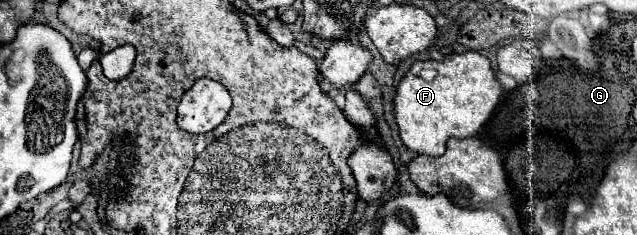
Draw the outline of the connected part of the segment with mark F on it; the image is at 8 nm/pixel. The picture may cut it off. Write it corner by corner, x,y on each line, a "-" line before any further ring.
479,52
449,54
443,60
416,61
401,78
393,96
393,114
399,126
399,138
405,148
441,156
449,138
469,138
478,135
491,118
501,96
501,86
495,80
491,62

